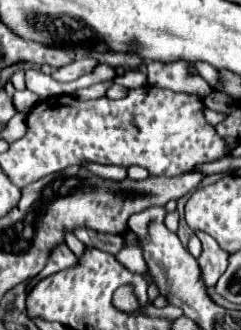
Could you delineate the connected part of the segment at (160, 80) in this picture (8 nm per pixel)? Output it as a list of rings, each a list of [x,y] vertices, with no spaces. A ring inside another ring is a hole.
[[[150,62],[148,64],[148,84],[158,88],[168,88],[172,92],[186,92],[206,98],[212,88],[200,76],[192,76],[188,62]]]

